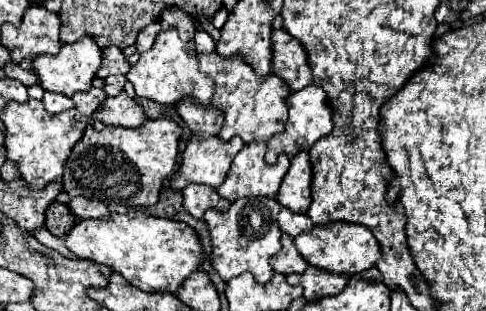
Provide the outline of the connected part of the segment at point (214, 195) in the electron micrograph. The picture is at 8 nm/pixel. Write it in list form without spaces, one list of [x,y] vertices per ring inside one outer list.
[[[190,184],[182,190],[182,194],[184,194],[184,208],[194,218],[202,218],[208,208],[216,208],[216,210],[222,210],[222,212],[230,208],[230,200],[220,198],[218,190],[214,186]]]

